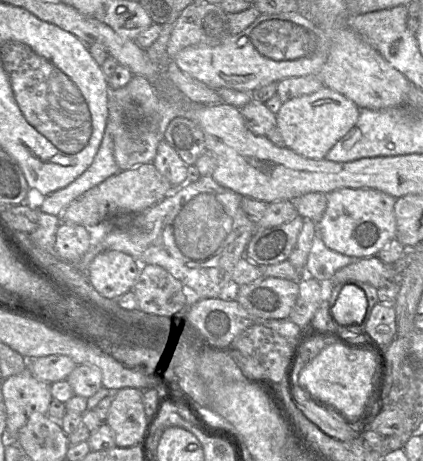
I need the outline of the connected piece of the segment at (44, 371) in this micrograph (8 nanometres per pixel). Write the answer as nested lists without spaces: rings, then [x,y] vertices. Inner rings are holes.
[[[48,355],[28,359],[29,369],[38,380],[52,384],[66,380],[77,364],[66,355]]]

